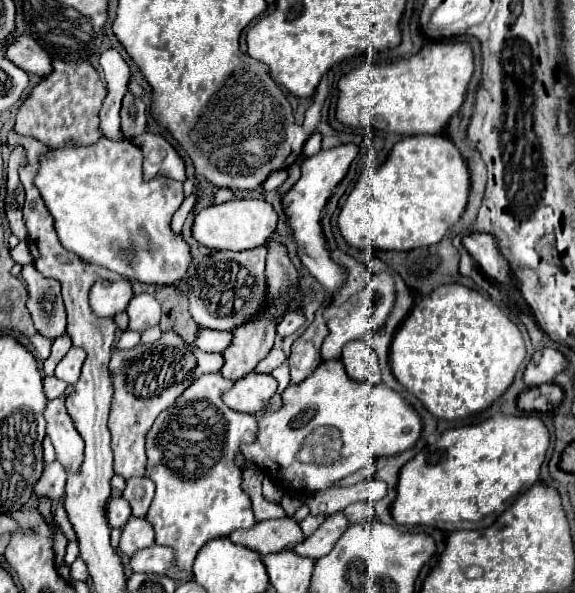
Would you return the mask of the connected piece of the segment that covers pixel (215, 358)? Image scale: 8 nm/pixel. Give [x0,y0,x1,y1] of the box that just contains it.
[108,331,222,479]

